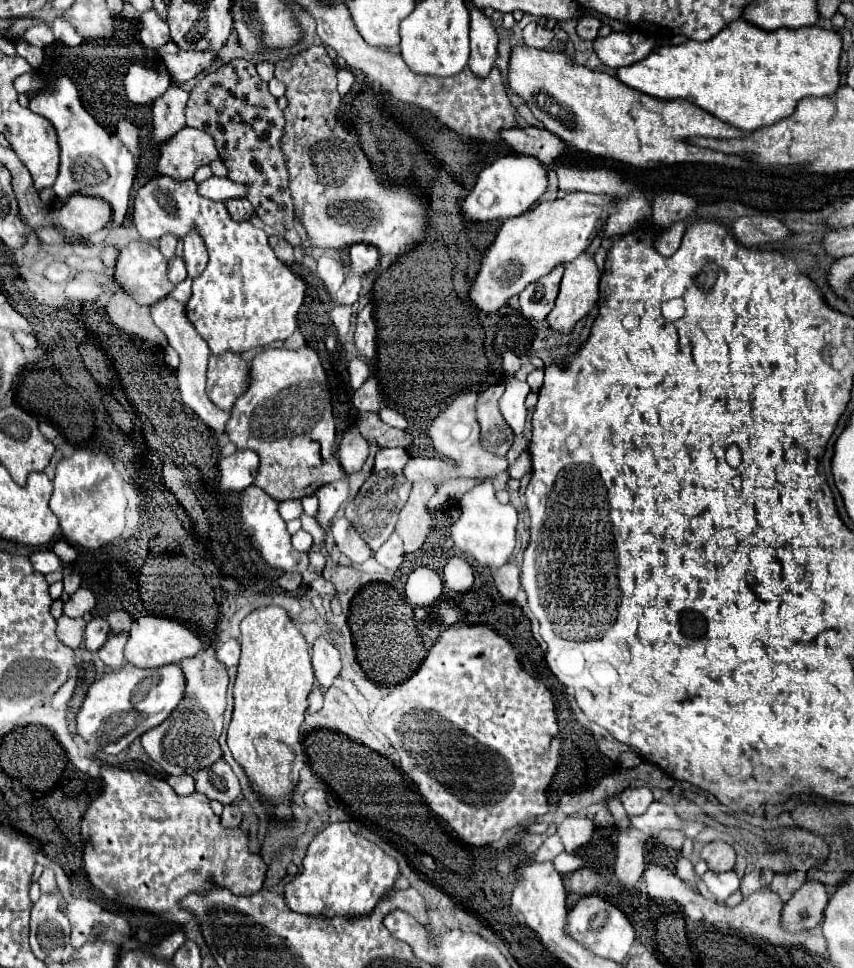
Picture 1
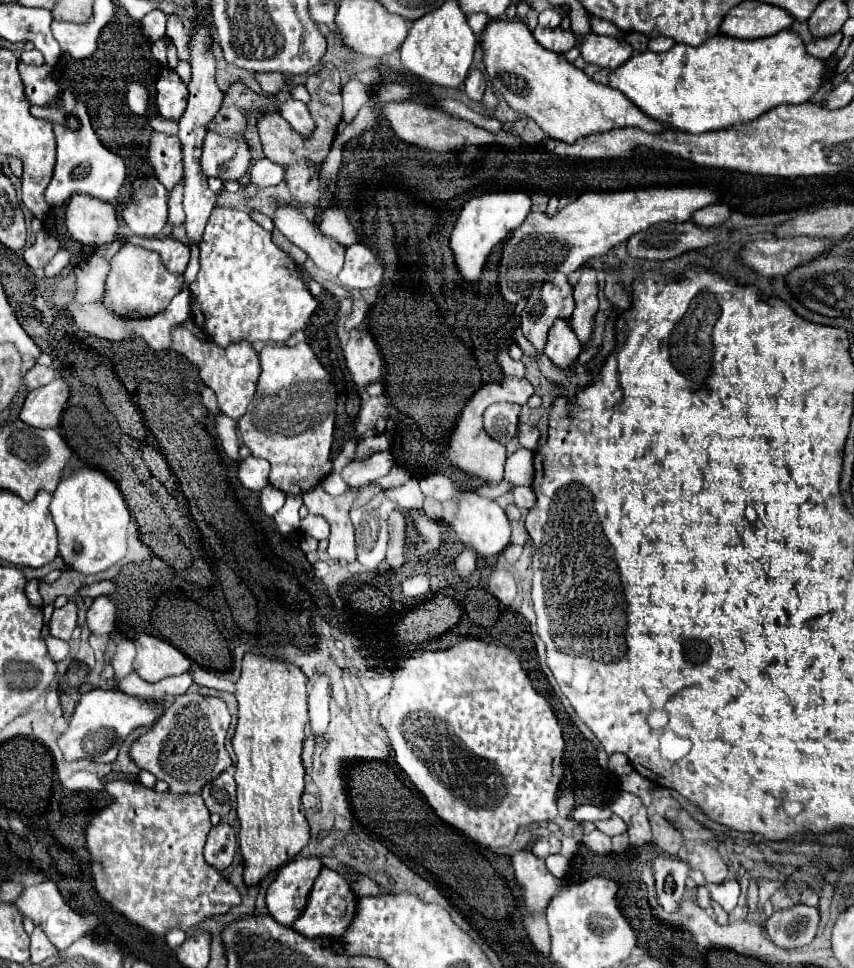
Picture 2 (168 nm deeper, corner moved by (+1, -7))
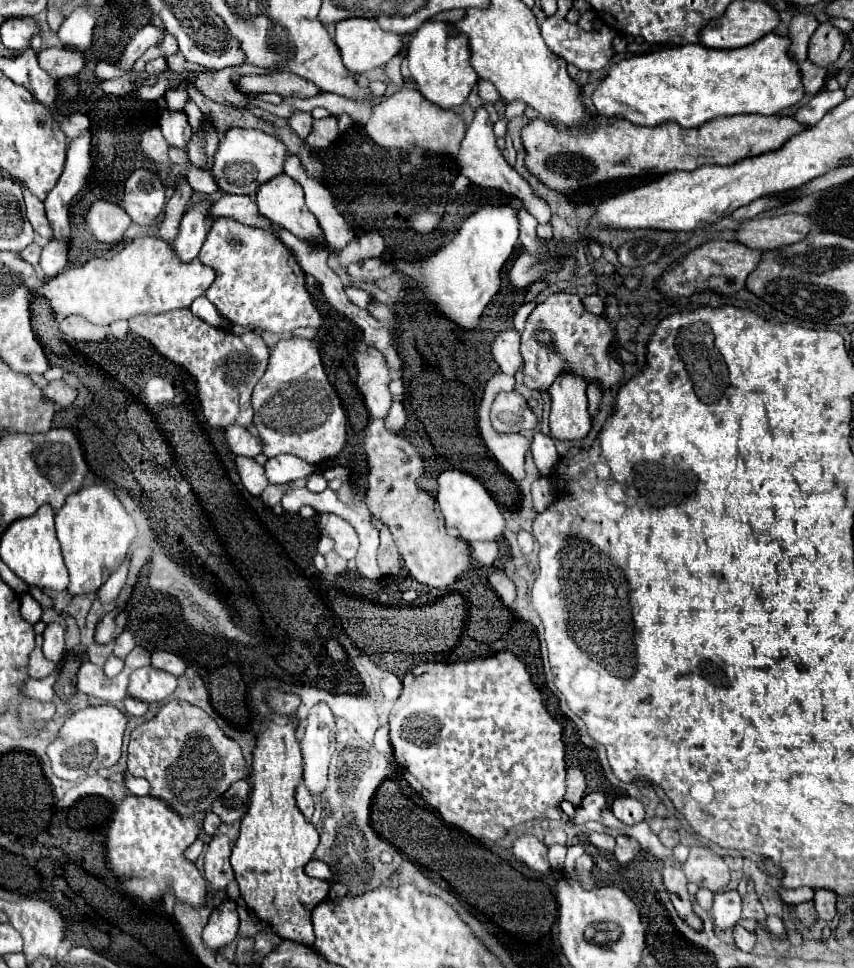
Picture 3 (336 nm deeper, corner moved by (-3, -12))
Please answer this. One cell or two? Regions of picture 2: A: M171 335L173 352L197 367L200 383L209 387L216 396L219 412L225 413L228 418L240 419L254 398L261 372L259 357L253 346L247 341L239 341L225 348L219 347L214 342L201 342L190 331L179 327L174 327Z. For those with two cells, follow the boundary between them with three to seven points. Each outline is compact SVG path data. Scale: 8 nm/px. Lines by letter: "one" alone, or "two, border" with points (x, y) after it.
A: one

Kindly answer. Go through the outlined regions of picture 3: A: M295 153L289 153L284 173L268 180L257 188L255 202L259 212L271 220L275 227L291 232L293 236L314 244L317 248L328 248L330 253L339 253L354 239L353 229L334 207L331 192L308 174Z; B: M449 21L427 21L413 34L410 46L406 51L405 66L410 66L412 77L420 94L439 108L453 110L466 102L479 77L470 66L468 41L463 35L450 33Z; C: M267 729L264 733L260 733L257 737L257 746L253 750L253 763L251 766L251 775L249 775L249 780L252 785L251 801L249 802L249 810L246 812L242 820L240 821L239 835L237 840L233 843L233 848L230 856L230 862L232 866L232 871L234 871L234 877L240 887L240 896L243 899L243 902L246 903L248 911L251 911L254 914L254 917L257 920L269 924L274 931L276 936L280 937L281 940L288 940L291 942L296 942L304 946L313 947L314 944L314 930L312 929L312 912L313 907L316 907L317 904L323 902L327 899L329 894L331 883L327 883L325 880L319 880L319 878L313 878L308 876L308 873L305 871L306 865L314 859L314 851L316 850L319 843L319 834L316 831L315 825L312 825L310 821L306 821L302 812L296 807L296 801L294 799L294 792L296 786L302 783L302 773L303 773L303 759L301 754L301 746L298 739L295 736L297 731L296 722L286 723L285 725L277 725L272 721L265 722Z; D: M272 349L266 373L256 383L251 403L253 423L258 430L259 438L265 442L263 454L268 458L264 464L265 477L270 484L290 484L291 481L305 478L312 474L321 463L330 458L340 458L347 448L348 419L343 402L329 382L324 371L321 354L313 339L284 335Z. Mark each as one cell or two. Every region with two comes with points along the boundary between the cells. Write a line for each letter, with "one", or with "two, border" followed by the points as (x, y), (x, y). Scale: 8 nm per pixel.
A: two, border (284, 173), (295, 179), (302, 188), (305, 206), (317, 220), (324, 234), (327, 247)
B: one
C: one
D: two, border (268, 458), (278, 453), (286, 452), (293, 453), (301, 459), (319, 465)

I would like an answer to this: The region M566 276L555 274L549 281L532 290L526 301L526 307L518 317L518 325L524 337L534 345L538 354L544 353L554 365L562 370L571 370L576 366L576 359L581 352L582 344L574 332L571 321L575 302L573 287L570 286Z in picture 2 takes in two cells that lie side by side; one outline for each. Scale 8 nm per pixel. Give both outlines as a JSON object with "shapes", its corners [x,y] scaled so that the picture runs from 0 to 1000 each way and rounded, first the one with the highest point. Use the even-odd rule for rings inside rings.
{"shapes":[[[[650,283],[632,296],[626,296],[607,327],[610,343],[630,366],[636,365],[641,344],[649,333],[655,327],[669,329],[672,321],[671,296],[663,285]]],[[[655,327],[641,344],[636,365],[655,380],[669,382],[674,378],[674,371],[681,355],[671,340],[669,329]]]]}

